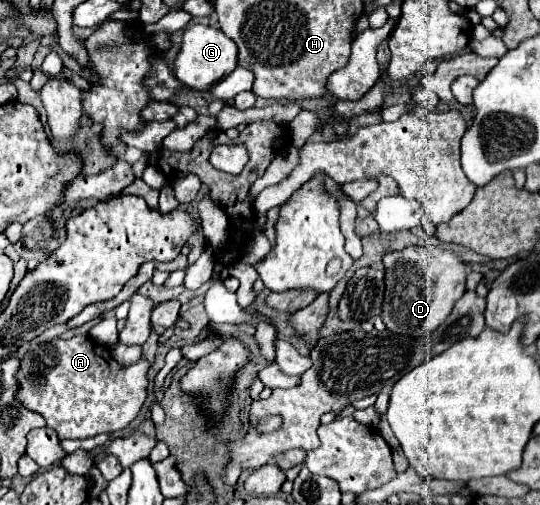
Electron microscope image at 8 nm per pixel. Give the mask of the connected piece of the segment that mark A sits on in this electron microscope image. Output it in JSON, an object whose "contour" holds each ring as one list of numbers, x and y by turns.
{"contour":[[75,335,71,339,55,339,51,343,41,343,23,355,19,369,21,391,19,399,31,411,37,411,45,417,47,425,57,431,59,439,89,439,99,433,113,433,127,427,139,413,145,395,147,395,147,361,137,361,135,365,119,365,111,349,93,341,89,335]]}

